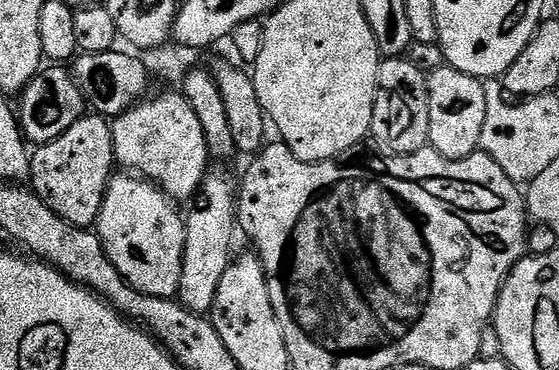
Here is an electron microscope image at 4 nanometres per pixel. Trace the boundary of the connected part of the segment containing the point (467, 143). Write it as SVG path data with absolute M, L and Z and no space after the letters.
M451 67L427 74L427 79L430 99L428 145L450 159L462 159L477 152L482 139L482 123L486 123L484 81Z

